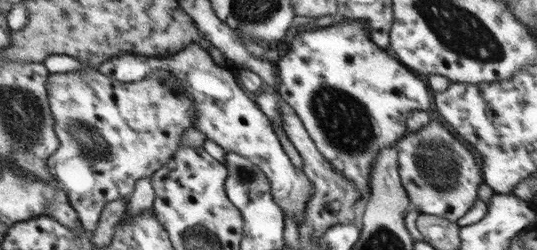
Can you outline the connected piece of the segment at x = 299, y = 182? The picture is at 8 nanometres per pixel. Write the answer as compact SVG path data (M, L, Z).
M191 43L173 56L165 58L125 53L104 60L97 65L96 70L119 82L137 82L158 72L162 76L160 80L164 80L169 88L182 90L192 100L192 104L195 104L196 115L191 127L204 134L207 140L215 142L224 152L236 152L260 168L272 183L272 199L287 215L294 215L298 228L304 217L306 202L312 193L312 184L302 172L295 172L295 168L289 164L264 111L259 110L258 104L253 104L253 100L249 100L241 92L241 88L235 84L235 78L227 70L223 70L223 66L219 68L207 56L207 50Z

